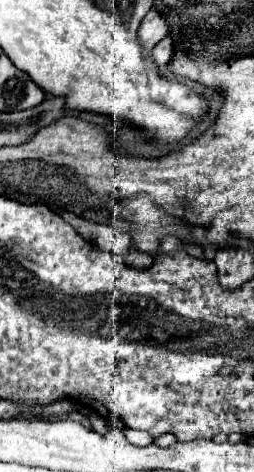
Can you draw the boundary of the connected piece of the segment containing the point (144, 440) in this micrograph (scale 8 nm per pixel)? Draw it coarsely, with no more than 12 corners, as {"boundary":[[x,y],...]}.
{"boundary":[[125,428],[125,436],[131,444],[149,446],[151,434]]}

